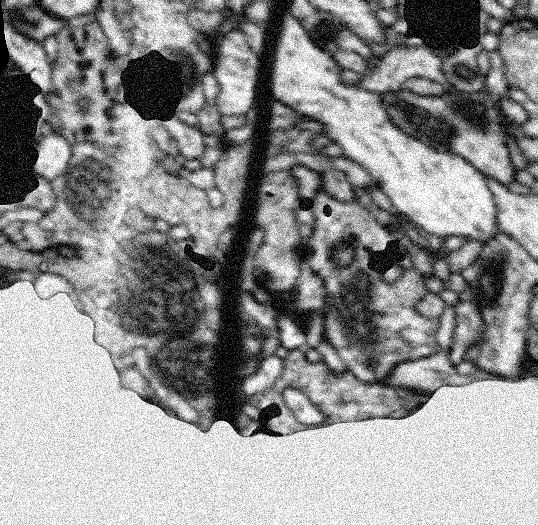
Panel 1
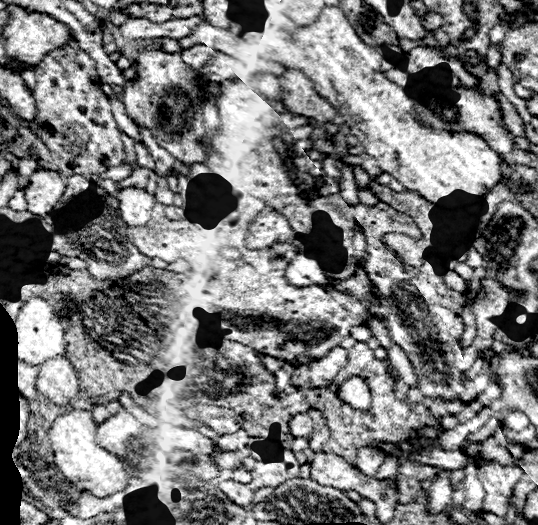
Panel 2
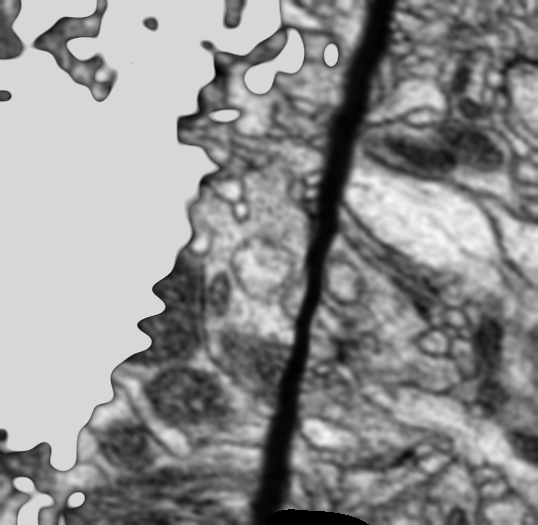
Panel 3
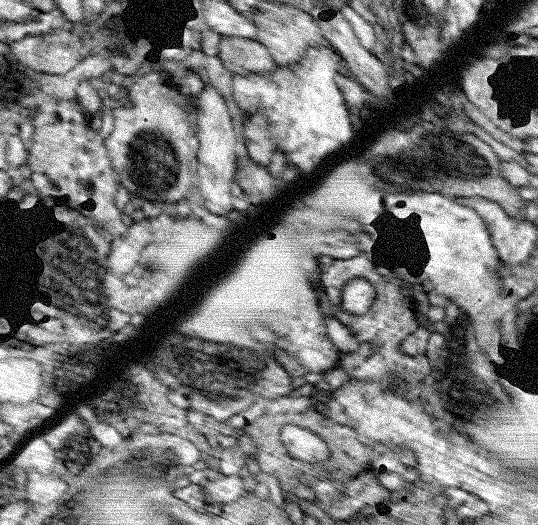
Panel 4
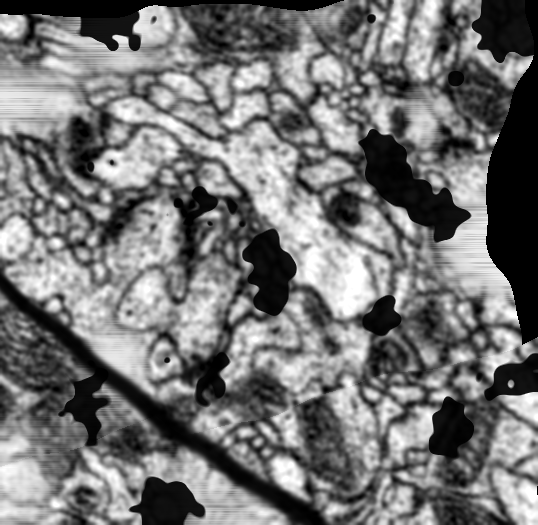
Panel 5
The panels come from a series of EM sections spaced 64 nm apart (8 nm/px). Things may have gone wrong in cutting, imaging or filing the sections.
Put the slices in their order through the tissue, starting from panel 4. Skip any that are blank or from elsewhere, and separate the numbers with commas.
4, 3, 1, 2, 5

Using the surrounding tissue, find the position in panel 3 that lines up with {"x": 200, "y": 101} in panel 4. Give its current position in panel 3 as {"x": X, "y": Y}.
{"x": 230, "y": 70}

